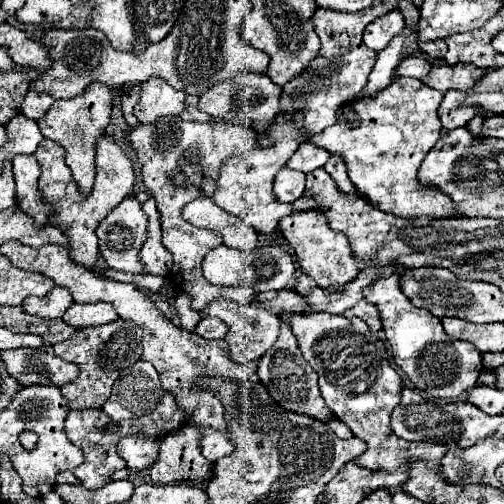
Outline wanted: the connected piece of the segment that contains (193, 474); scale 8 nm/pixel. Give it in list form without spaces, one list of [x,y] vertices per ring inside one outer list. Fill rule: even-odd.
[[[183,424],[177,430],[169,432],[157,456],[157,462],[149,470],[151,484],[167,484],[193,480],[201,482],[211,478],[213,464],[203,458],[199,450],[199,440],[203,432],[195,424]]]

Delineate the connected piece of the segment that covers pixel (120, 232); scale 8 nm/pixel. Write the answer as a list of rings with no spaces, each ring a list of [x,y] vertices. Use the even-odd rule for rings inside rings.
[[[127,196],[117,208],[97,226],[97,238],[101,256],[105,258],[107,266],[121,272],[131,274],[145,274],[145,266],[139,260],[139,250],[147,240],[147,216],[141,210],[141,204],[135,196]]]

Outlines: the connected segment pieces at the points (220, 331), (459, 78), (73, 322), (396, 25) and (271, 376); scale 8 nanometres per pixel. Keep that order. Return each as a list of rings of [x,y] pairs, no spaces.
[[[205,316],[199,324],[197,324],[197,328],[195,328],[195,332],[199,334],[199,336],[203,336],[203,338],[225,338],[225,324],[219,320],[219,318],[209,318],[209,316]]]
[[[439,64],[437,66],[437,90],[439,92],[447,92],[447,90],[467,90],[471,86],[475,86],[479,80],[483,80],[487,76],[489,70],[485,68],[477,68],[475,64]]]
[[[97,302],[97,304],[73,304],[65,314],[63,322],[75,328],[87,328],[87,326],[99,326],[99,324],[109,324],[115,322],[119,316],[115,308],[107,302]]]
[[[399,10],[387,12],[385,16],[375,18],[375,20],[365,28],[365,32],[363,32],[363,42],[365,42],[371,50],[379,52],[379,50],[383,50],[383,48],[387,46],[387,42],[389,42],[395,34],[399,34],[399,32],[403,30],[403,26],[405,26],[405,20],[403,20],[403,16],[401,16]]]
[[[281,322],[281,334],[277,338],[277,342],[273,344],[273,348],[269,352],[265,352],[259,358],[259,380],[267,386],[271,398],[285,410],[289,412],[297,412],[297,414],[307,414],[313,416],[315,420],[325,422],[339,438],[353,438],[353,434],[349,432],[349,426],[343,424],[325,404],[325,400],[321,398],[319,386],[317,386],[317,372],[305,362],[305,358],[299,354],[297,348],[297,340],[291,336],[291,326],[287,322]]]

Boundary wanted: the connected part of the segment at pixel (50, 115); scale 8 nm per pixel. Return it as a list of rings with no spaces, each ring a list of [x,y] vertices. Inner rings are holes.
[[[91,82],[83,94],[73,96],[69,100],[55,100],[53,106],[49,108],[49,112],[37,120],[41,132],[45,138],[51,138],[55,142],[59,142],[67,156],[67,166],[73,172],[75,182],[79,184],[79,190],[89,192],[93,178],[95,178],[95,140],[103,134],[105,126],[109,124],[109,116],[111,116],[111,108],[113,108],[113,94],[111,88],[103,82]]]

